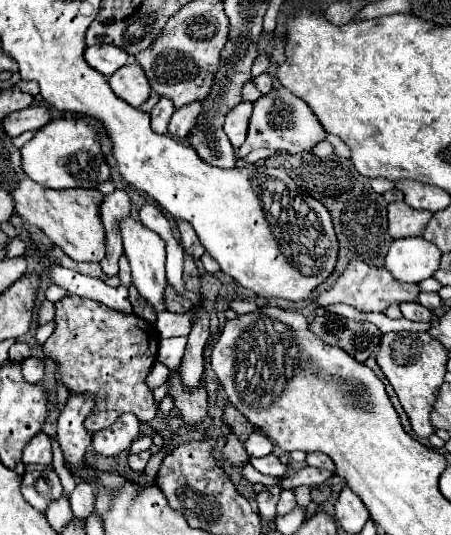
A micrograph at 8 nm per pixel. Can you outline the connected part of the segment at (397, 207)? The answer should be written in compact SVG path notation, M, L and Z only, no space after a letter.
M404 201L388 203L388 233L392 239L418 237L424 233L424 227L432 219L430 211L416 211Z

